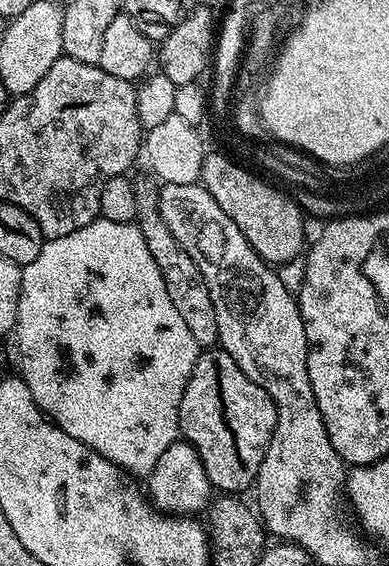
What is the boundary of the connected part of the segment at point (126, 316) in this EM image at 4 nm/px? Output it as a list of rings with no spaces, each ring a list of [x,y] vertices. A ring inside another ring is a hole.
[[[99,217],[91,221],[91,225],[83,225],[83,229],[75,229],[75,233],[67,233],[67,237],[46,239],[43,249],[39,249],[39,257],[21,267],[16,335],[17,355],[21,358],[20,378],[24,379],[27,389],[31,389],[31,397],[37,402],[42,415],[63,429],[63,433],[75,437],[75,441],[83,441],[83,445],[95,449],[95,453],[107,457],[107,461],[133,477],[149,476],[151,469],[155,469],[155,461],[159,461],[167,445],[178,442],[181,430],[179,401],[183,401],[183,389],[187,389],[191,369],[195,369],[199,348],[195,337],[191,337],[187,330],[183,317],[179,317],[179,309],[175,309],[171,302],[167,285],[163,285],[163,273],[159,265],[155,265],[155,257],[151,257],[151,249],[147,249],[147,241],[136,222],[120,223]]]

